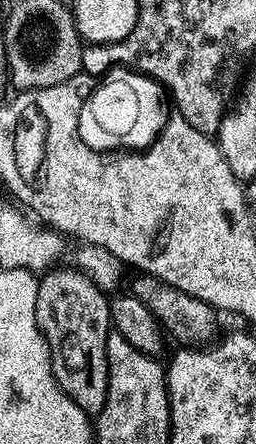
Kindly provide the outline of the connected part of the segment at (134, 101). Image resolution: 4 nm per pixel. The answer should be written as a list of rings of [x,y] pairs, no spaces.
[[[112,67],[79,108],[78,136],[99,151],[147,148],[159,136],[169,115],[161,94],[162,85],[149,76],[127,67]]]

